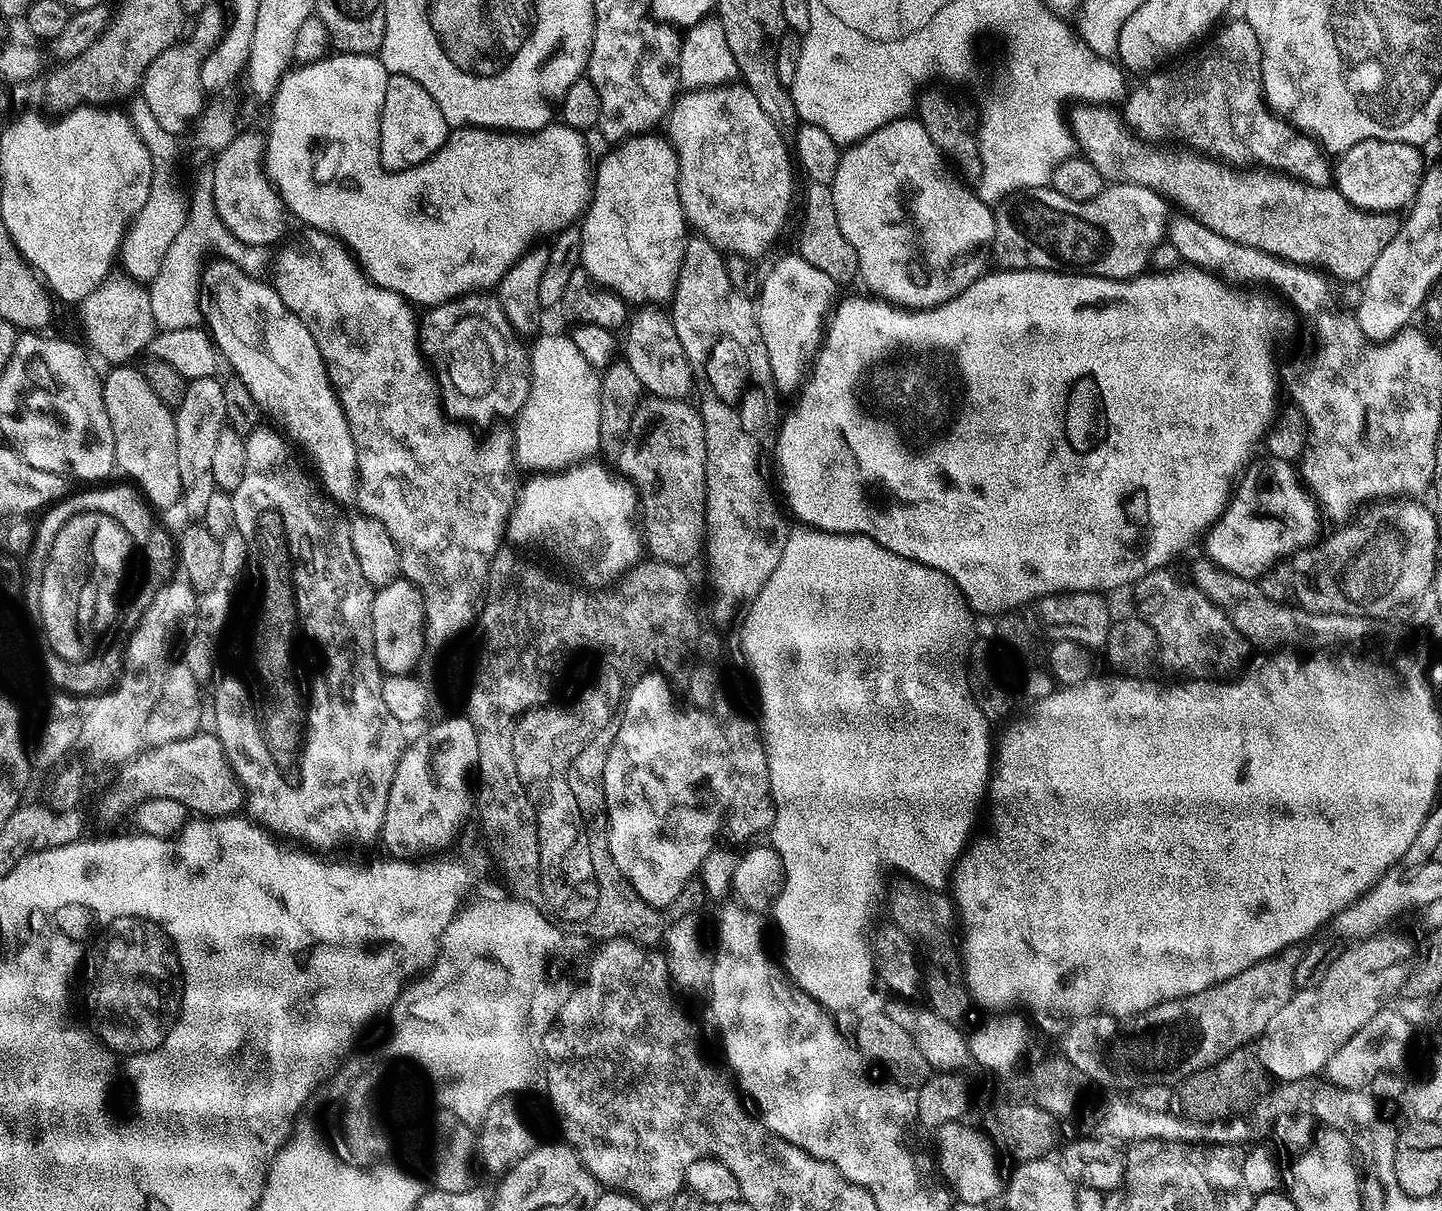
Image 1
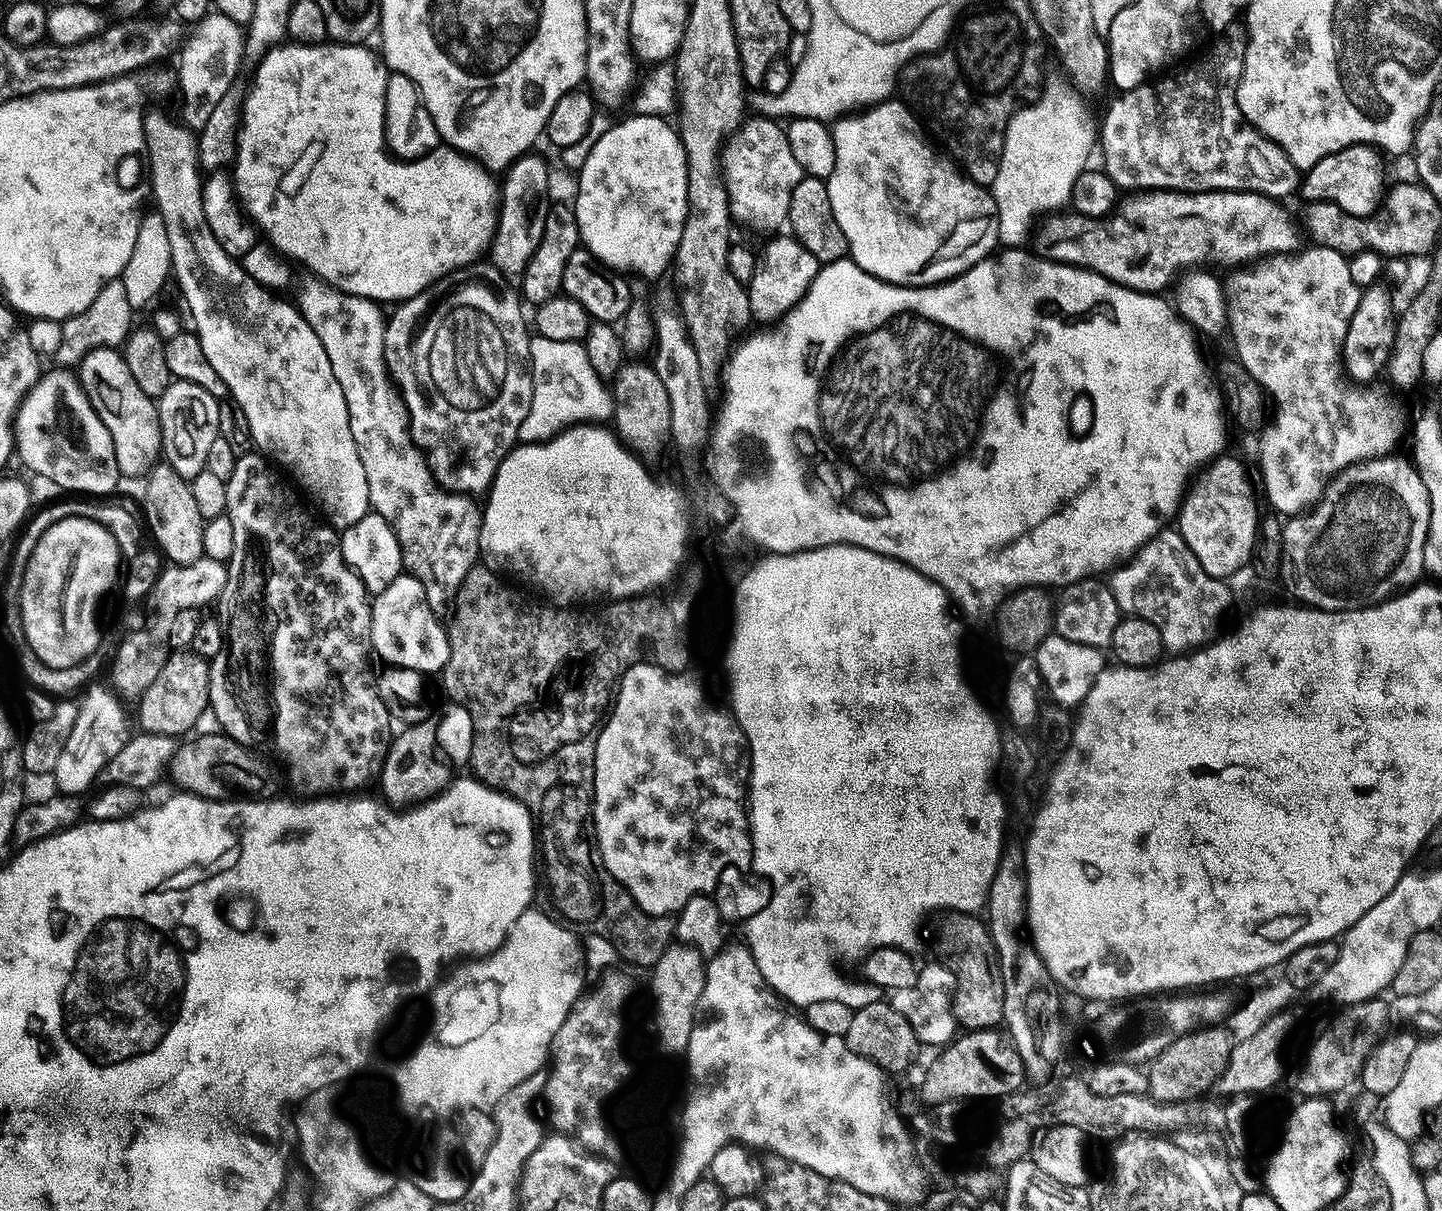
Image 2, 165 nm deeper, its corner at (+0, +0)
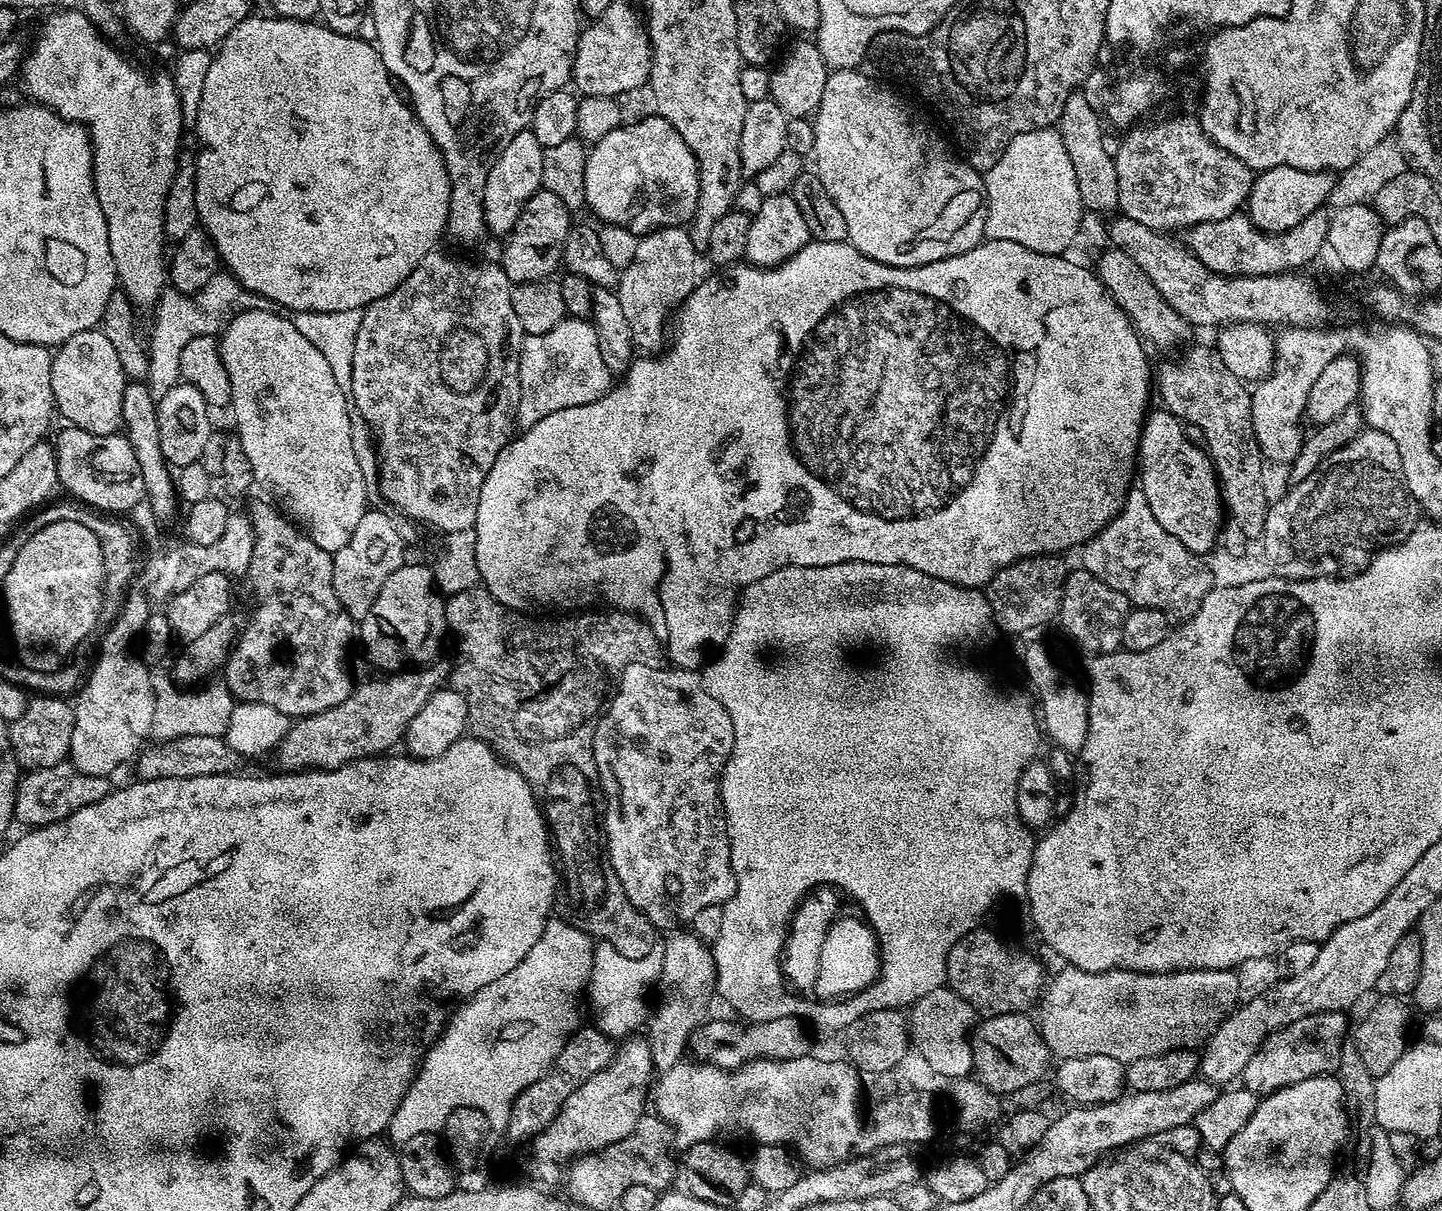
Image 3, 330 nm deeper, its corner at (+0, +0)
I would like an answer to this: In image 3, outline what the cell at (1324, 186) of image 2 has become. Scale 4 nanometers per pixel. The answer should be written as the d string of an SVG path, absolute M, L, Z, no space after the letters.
M1290 166L1265 168L1252 181L1252 192L1246 201L1246 212L1264 232L1289 232L1307 216L1314 215L1327 205L1333 187L1334 176L1328 170L1311 172Z

